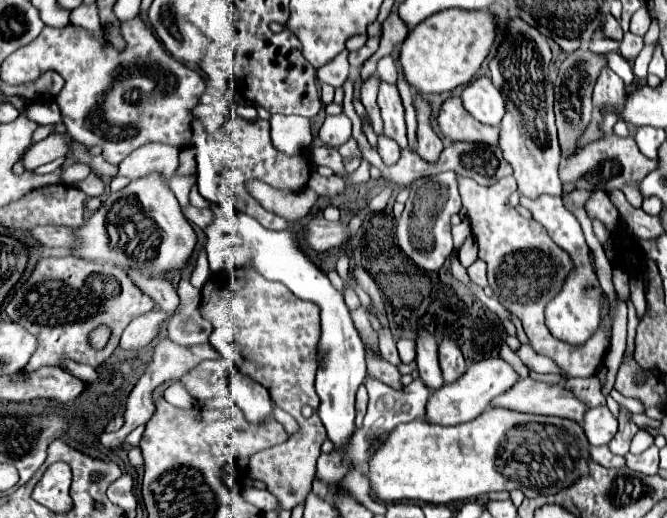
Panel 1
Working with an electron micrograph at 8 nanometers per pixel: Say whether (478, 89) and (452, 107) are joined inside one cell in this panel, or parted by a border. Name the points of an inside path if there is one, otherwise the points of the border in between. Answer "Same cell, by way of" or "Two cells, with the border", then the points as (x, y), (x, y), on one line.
Two cells, with the border (460, 97), (466, 111), (474, 119), (490, 126)

